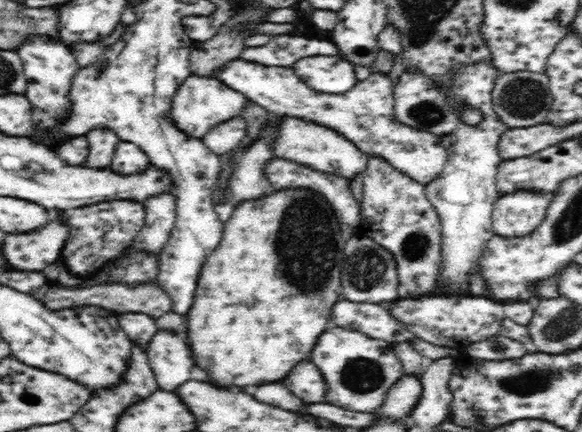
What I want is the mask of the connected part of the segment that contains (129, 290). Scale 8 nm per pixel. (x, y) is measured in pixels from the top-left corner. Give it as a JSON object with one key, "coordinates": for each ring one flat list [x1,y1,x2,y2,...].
{"coordinates":[[157,281,145,282,144,284,109,282,108,284,97,284,96,286,79,288,65,288,64,286,57,286,57,282,53,282,47,293,42,297,41,303,52,310,95,305,112,310,113,313,145,313,155,319,171,310,171,296,169,296,169,293,163,287,157,284]]}

